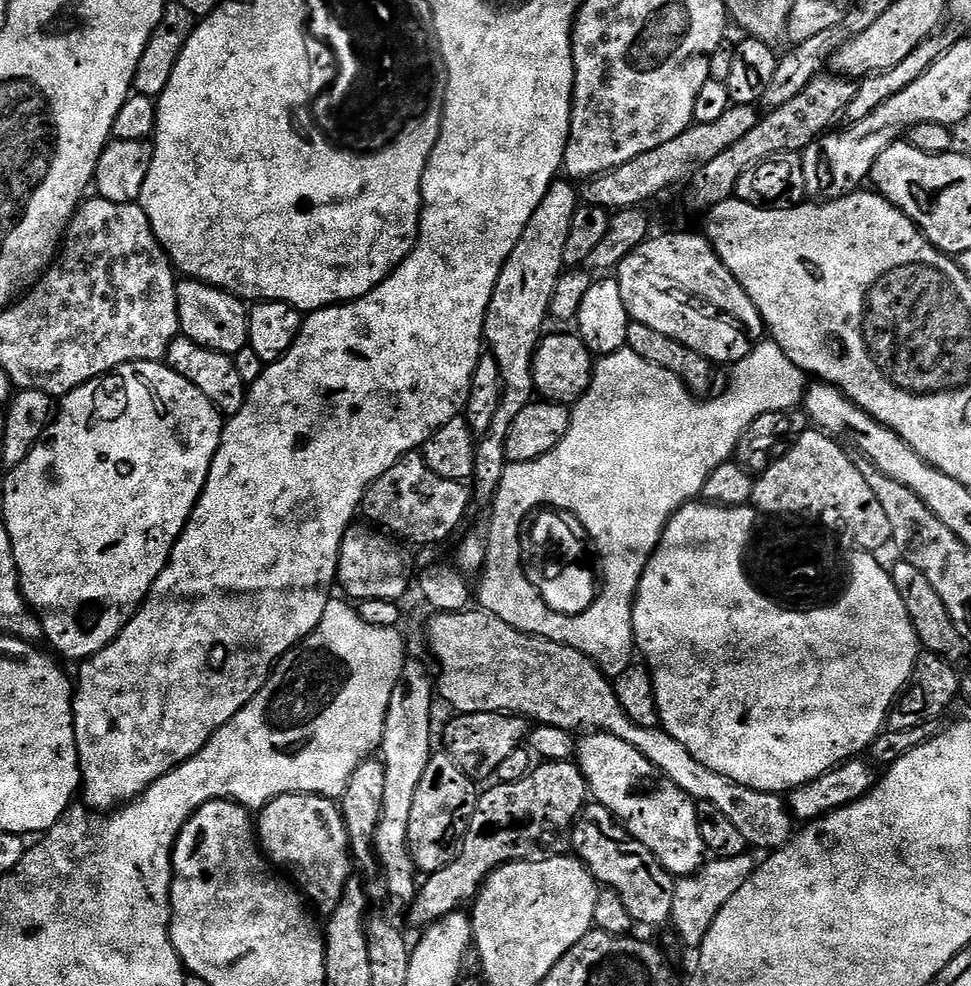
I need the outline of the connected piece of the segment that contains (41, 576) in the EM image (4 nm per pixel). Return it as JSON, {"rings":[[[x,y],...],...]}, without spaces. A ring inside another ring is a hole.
{"rings":[[[135,360],[129,364],[118,366],[99,380],[86,382],[81,388],[75,388],[69,396],[59,401],[58,411],[49,423],[44,437],[30,450],[30,454],[17,468],[11,469],[4,480],[4,512],[2,519],[6,522],[6,530],[10,534],[10,542],[14,550],[14,562],[20,579],[20,592],[28,607],[35,612],[44,631],[43,639],[52,643],[53,653],[65,656],[68,660],[83,662],[98,654],[107,644],[113,644],[116,636],[139,612],[147,600],[154,582],[168,565],[170,554],[178,542],[180,535],[192,517],[194,506],[206,486],[206,478],[210,474],[210,466],[214,462],[214,454],[220,445],[224,433],[225,417],[212,405],[210,398],[194,386],[194,382],[186,382],[182,374],[178,374],[167,363],[159,360]]]}

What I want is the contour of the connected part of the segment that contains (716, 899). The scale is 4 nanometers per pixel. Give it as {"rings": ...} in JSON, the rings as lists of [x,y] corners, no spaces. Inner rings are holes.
{"rings":[[[751,855],[735,856],[734,858],[712,858],[698,869],[693,876],[679,877],[672,886],[672,918],[671,927],[676,927],[676,936],[692,950],[698,950],[710,930],[714,926],[714,918],[738,894],[738,890],[756,871],[757,861],[751,860]]]}

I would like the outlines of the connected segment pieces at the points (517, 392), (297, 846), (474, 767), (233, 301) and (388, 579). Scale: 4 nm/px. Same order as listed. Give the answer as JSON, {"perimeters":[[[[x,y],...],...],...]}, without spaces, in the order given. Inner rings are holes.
{"perimeters":[[[[557,178],[552,181],[552,185],[546,190],[546,194],[542,198],[542,202],[538,202],[538,210],[534,210],[534,214],[530,218],[530,222],[526,222],[526,226],[522,230],[522,238],[518,238],[518,242],[514,246],[514,250],[510,254],[510,258],[502,266],[502,270],[498,274],[498,282],[494,286],[494,294],[490,298],[490,306],[488,307],[488,313],[484,319],[484,338],[487,347],[490,349],[490,355],[496,360],[498,364],[498,370],[500,371],[500,382],[503,385],[500,394],[500,401],[498,402],[498,414],[494,414],[494,422],[490,422],[490,430],[486,430],[479,437],[476,446],[476,457],[474,458],[474,470],[472,471],[472,478],[470,481],[471,491],[476,496],[484,502],[491,502],[491,500],[496,496],[496,491],[498,486],[502,482],[502,474],[508,469],[510,461],[506,458],[506,434],[510,430],[510,422],[514,422],[514,418],[518,418],[518,414],[522,414],[522,410],[526,410],[526,406],[533,403],[534,400],[534,389],[532,386],[532,360],[536,357],[536,348],[540,345],[542,339],[542,331],[540,332],[540,327],[543,326],[544,320],[549,319],[548,311],[550,310],[550,298],[554,298],[554,286],[558,286],[558,278],[560,273],[565,271],[566,265],[564,262],[564,251],[566,250],[566,238],[570,238],[570,222],[574,222],[574,214],[577,208],[581,207],[582,201],[580,199],[580,194],[577,185],[573,183],[571,179],[568,178]]],[[[302,792],[274,798],[259,809],[258,843],[265,857],[299,889],[317,913],[336,911],[344,887],[353,879],[354,861],[344,816],[335,799]]],[[[465,712],[453,717],[444,728],[443,751],[462,774],[477,782],[483,782],[487,776],[495,777],[502,762],[522,748],[530,731],[525,717],[513,716],[510,712]]],[[[187,278],[177,283],[176,297],[180,331],[186,338],[190,338],[190,342],[198,342],[198,346],[206,346],[206,350],[214,350],[218,354],[226,354],[233,358],[242,349],[249,347],[250,308],[240,297],[231,296],[226,290],[203,284],[200,280]]],[[[353,526],[346,530],[340,547],[340,569],[336,571],[339,587],[344,587],[343,595],[349,601],[359,602],[370,598],[403,601],[408,592],[408,583],[413,583],[414,572],[408,569],[408,560],[391,535],[372,526]]]]}

